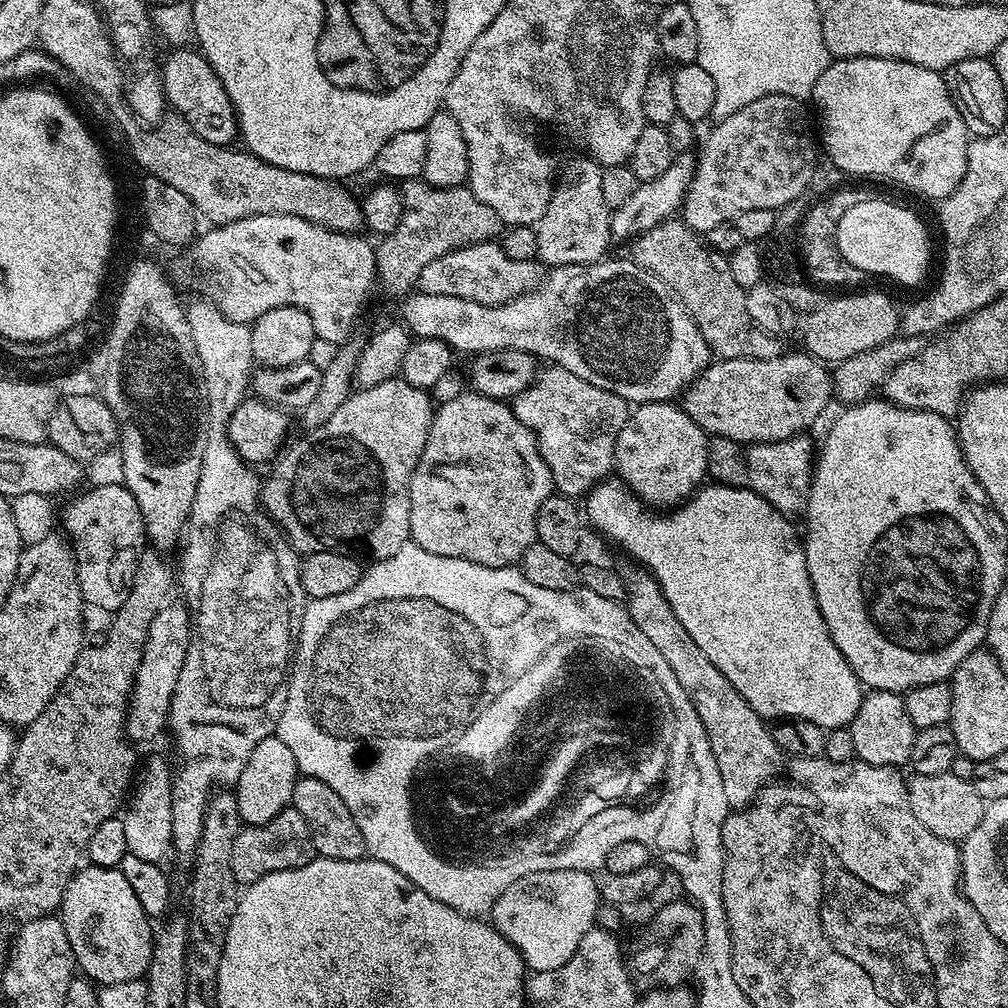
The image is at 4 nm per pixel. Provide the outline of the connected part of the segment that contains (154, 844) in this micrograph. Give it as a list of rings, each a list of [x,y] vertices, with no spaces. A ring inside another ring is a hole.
[[[158,754],[150,755],[146,762],[141,763],[139,770],[133,777],[133,788],[123,809],[121,820],[125,827],[128,852],[136,858],[145,859],[146,862],[161,863],[166,854],[171,853],[173,836],[173,802],[172,802],[172,768],[171,765]]]

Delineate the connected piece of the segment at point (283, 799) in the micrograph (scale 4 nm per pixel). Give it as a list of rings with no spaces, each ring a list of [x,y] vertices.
[[[275,734],[258,742],[258,746],[254,746],[242,774],[236,779],[234,785],[241,821],[245,825],[270,822],[270,818],[274,818],[280,811],[291,805],[297,779],[294,754],[290,754],[286,742],[282,742]]]

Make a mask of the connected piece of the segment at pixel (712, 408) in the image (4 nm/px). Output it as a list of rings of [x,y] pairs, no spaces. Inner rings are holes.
[[[807,351],[788,352],[769,360],[717,359],[683,389],[684,412],[709,437],[734,438],[751,446],[801,435],[834,400],[834,376],[829,365]]]

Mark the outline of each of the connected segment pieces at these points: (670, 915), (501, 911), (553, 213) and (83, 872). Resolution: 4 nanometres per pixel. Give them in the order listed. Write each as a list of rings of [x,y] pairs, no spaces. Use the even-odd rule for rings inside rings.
[[[681,898],[664,904],[656,912],[656,917],[648,924],[648,933],[644,936],[644,945],[636,952],[636,957],[631,957],[630,968],[634,973],[634,983],[637,989],[648,990],[653,986],[657,988],[676,988],[688,982],[699,969],[702,950],[704,949],[703,914],[692,900]]]
[[[582,870],[525,871],[498,894],[490,923],[520,951],[532,972],[558,970],[596,924],[596,912],[602,903],[601,885],[596,878]]]
[[[583,158],[584,160],[572,160],[564,168],[564,173],[559,173],[558,179],[555,181],[552,197],[546,206],[546,214],[542,214],[542,218],[535,224],[536,233],[538,234],[538,254],[536,260],[545,267],[556,267],[558,265],[574,265],[574,264],[592,264],[599,260],[605,259],[609,255],[608,247],[614,244],[614,237],[612,234],[612,212],[606,206],[606,198],[602,198],[602,174],[604,168],[597,164],[591,158]]]
[[[81,867],[66,886],[58,917],[73,948],[75,967],[88,980],[103,986],[138,980],[147,973],[154,928],[119,868]]]

